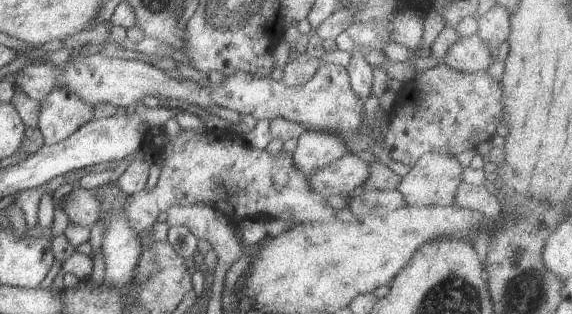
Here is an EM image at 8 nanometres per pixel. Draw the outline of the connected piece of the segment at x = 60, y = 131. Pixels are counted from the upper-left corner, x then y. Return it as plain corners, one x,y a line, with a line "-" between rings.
57,86
47,97
41,100
40,117
37,129
43,136
44,144
56,144
66,140
75,133
82,125
95,120
93,107
82,102
74,93

